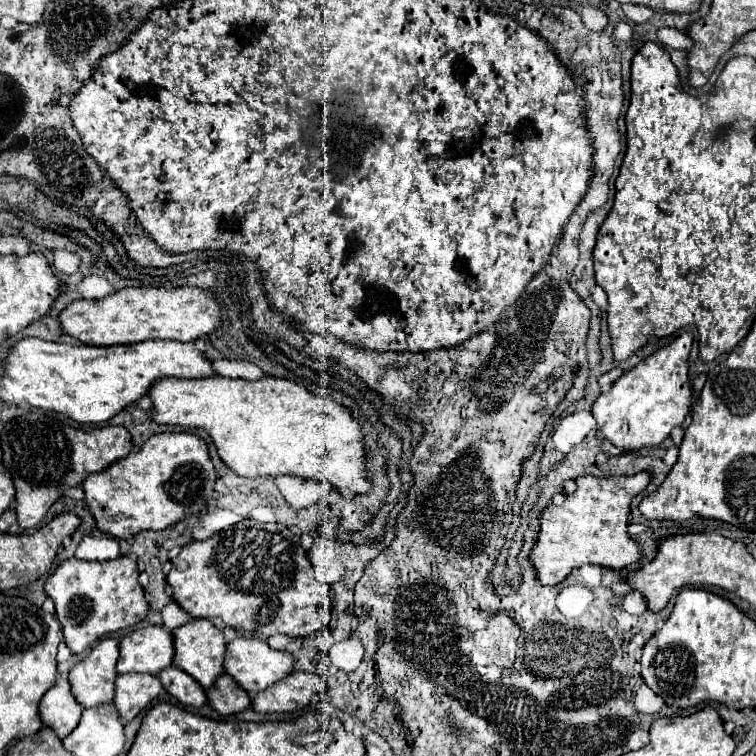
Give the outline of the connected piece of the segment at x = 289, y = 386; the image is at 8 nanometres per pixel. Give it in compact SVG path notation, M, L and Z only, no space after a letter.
M211 376L203 380L157 380L149 398L153 402L153 420L159 424L179 424L187 428L205 428L213 438L219 458L239 476L247 478L275 478L281 474L317 480L327 488L347 492L351 496L363 496L371 490L367 476L367 448L363 430L347 408L337 404L329 396L315 396L307 388L285 380L265 376L261 380L233 380L225 376Z

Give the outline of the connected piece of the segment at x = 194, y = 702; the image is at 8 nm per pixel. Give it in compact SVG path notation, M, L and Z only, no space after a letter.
M169 666L159 674L159 680L163 684L163 688L175 696L179 702L193 706L193 708L201 708L207 702L207 694L205 688L199 686L199 682L195 682L187 672L179 670L177 666Z

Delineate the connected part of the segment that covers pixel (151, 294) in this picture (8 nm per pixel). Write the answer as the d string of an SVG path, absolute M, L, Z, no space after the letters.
M123 288L101 300L75 300L61 312L65 334L91 346L135 344L143 340L193 342L209 336L221 324L221 304L203 288Z

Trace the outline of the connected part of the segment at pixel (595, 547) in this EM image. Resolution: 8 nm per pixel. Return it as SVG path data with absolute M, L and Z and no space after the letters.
M639 472L635 476L597 478L581 476L575 480L577 490L565 496L563 506L549 506L541 516L541 528L533 546L531 562L537 570L537 580L547 586L563 582L575 568L583 564L595 564L611 570L623 570L643 558L639 544L629 536L629 512L631 500L641 494L651 476Z

